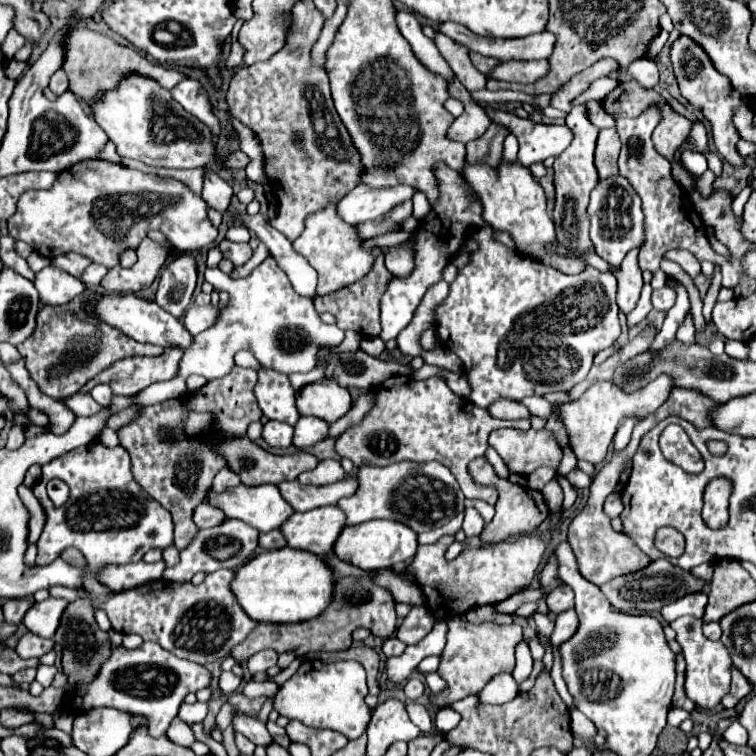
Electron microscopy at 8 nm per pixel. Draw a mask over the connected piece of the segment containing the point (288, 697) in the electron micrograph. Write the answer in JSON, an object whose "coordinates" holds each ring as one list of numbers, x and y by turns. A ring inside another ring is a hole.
{"coordinates":[[302,661,298,673,278,689,272,705,280,715,302,721,308,727,332,729,346,739,358,739,370,721,370,709,365,703,368,693,366,671,358,661]]}

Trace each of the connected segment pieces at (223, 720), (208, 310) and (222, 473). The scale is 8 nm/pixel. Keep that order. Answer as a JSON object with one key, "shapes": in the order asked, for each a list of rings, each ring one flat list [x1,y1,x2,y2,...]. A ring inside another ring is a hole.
{"shapes":[[[226,703,222,706,216,717,216,725,221,731,224,731,231,724,234,713,236,713,236,708,231,704]],[[190,305,184,313,184,327,192,333,198,335,200,331,206,331,208,327,212,327,220,317,220,309,214,305]],[[222,467,222,469,218,471,218,475,214,477,212,487,214,487,216,491,224,491,226,487,234,487,234,485,238,485,238,483,240,483,240,477,238,477,230,467]]]}

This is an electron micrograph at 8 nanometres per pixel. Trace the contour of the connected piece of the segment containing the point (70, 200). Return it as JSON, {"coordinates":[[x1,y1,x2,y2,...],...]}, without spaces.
{"coordinates":[[102,159,76,163,68,171,60,173,58,183,54,183,54,187,50,187,48,191,26,191,18,201,18,211,8,221,8,229,14,239,36,247,36,253,40,253,42,257,54,259,58,255,76,251,80,255,90,257,94,263,106,265,108,269,118,265,120,253,124,249,138,247,138,243,146,237,148,229,158,229,166,233,166,239,176,251,204,249,212,245,218,237,216,227,208,219,206,203,188,185,170,177,144,175,140,171,126,169,118,163]]}

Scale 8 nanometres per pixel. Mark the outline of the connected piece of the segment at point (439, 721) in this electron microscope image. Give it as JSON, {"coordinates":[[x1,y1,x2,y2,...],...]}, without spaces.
{"coordinates":[[450,707,448,709,440,709,436,713,436,719,434,719,434,725,438,727,440,733,448,733,458,723,460,723,460,715,458,715,458,711,454,711]]}

